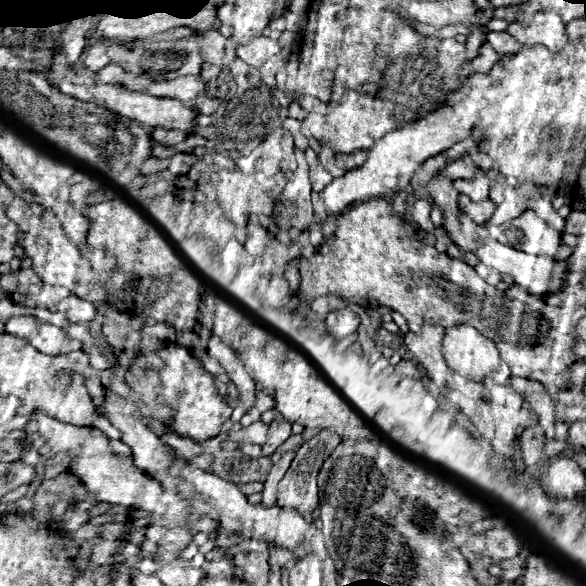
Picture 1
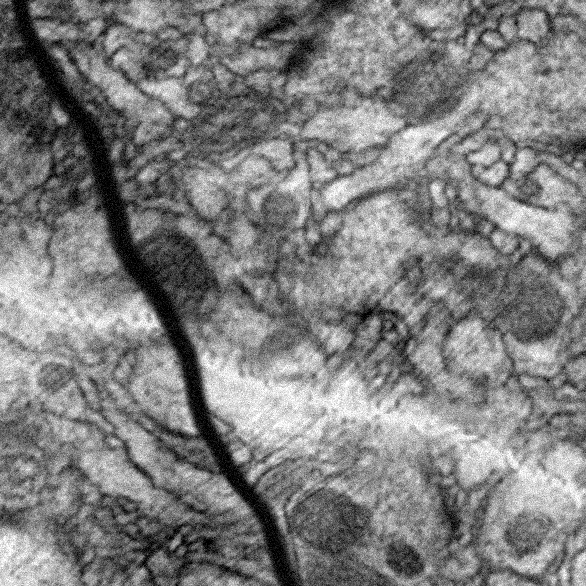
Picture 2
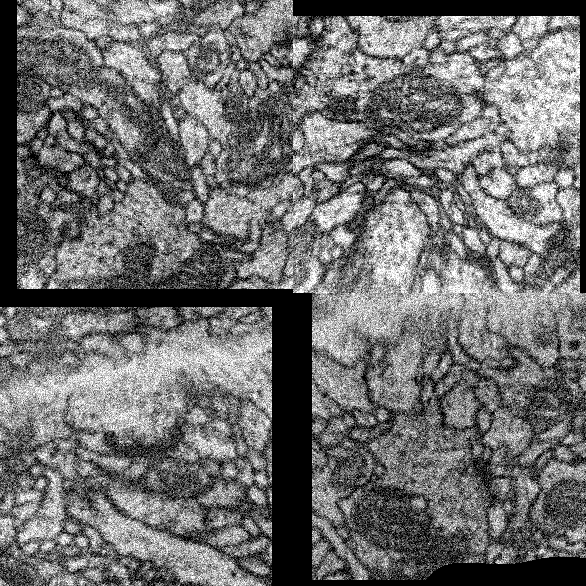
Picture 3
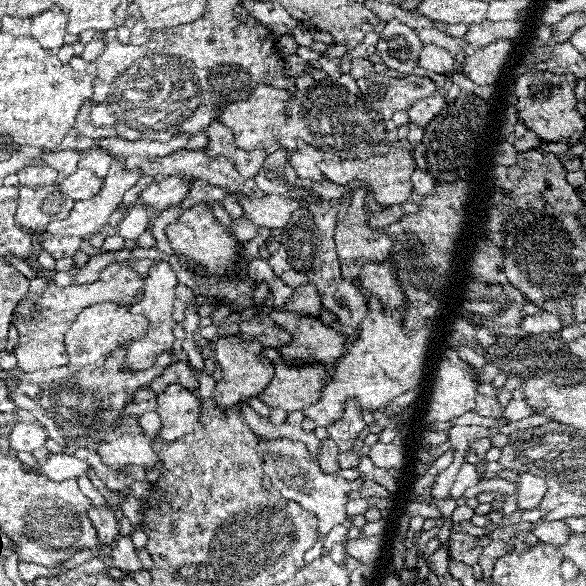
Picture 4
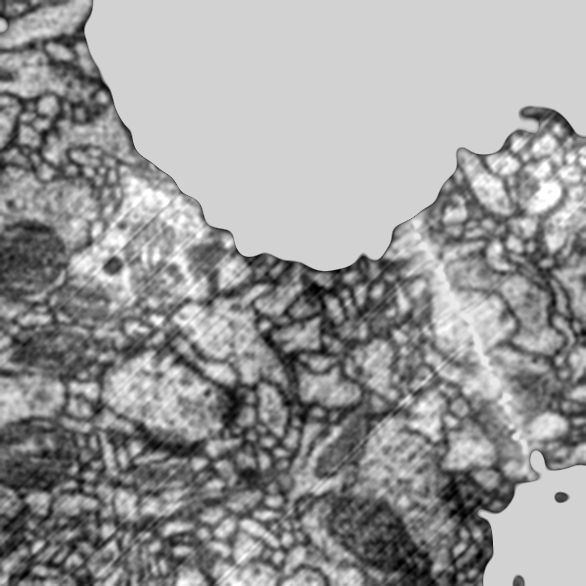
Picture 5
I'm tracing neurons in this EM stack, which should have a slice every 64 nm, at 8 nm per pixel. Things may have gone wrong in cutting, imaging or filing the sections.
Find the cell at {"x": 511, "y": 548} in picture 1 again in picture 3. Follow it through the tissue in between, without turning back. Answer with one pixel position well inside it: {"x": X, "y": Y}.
{"x": 527, "y": 487}

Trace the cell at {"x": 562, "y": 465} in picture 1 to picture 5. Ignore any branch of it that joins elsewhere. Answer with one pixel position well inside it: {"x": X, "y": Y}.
{"x": 547, "y": 426}

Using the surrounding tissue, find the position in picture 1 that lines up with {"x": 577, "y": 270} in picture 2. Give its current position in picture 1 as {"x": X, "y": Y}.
{"x": 561, "y": 302}

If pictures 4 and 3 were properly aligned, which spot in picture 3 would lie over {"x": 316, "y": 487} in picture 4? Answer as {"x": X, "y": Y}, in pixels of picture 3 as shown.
{"x": 336, "y": 477}

